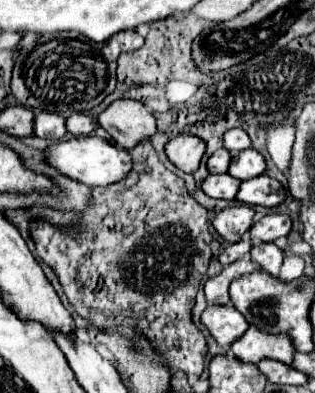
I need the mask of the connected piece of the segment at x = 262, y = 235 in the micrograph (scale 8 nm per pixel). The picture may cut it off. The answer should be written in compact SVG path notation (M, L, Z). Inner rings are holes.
M271 213L271 215L265 215L263 219L259 219L251 227L251 239L271 243L279 237L287 237L291 233L291 229L293 229L293 221L289 215Z

